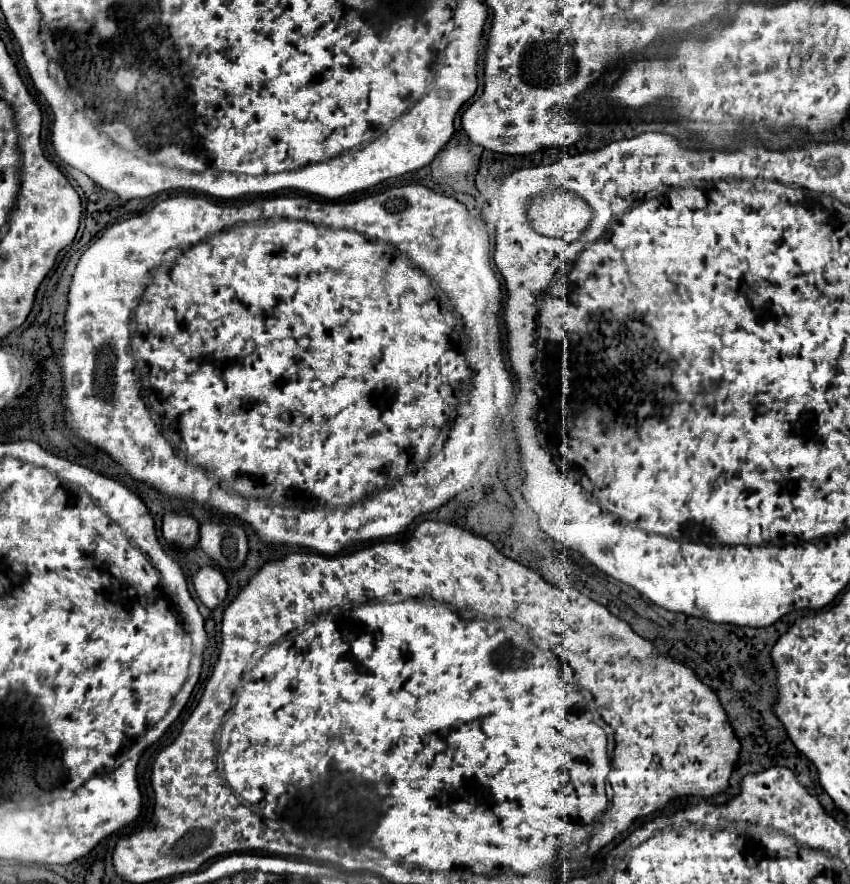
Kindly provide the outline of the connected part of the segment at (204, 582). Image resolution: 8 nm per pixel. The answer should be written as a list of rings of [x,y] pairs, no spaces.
[[[202,566],[194,574],[192,584],[194,584],[194,590],[196,590],[200,602],[208,610],[214,610],[216,606],[220,606],[228,592],[228,584],[216,566]]]

